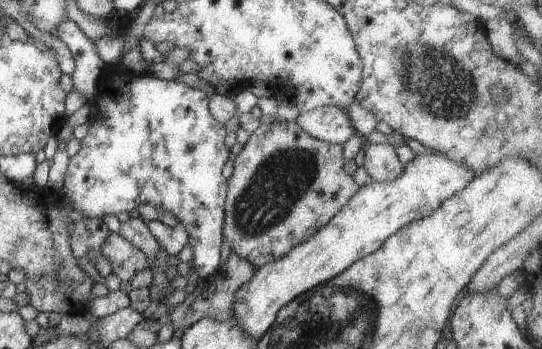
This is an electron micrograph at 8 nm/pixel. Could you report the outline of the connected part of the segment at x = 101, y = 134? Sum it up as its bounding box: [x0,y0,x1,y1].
[61,64,230,279]

